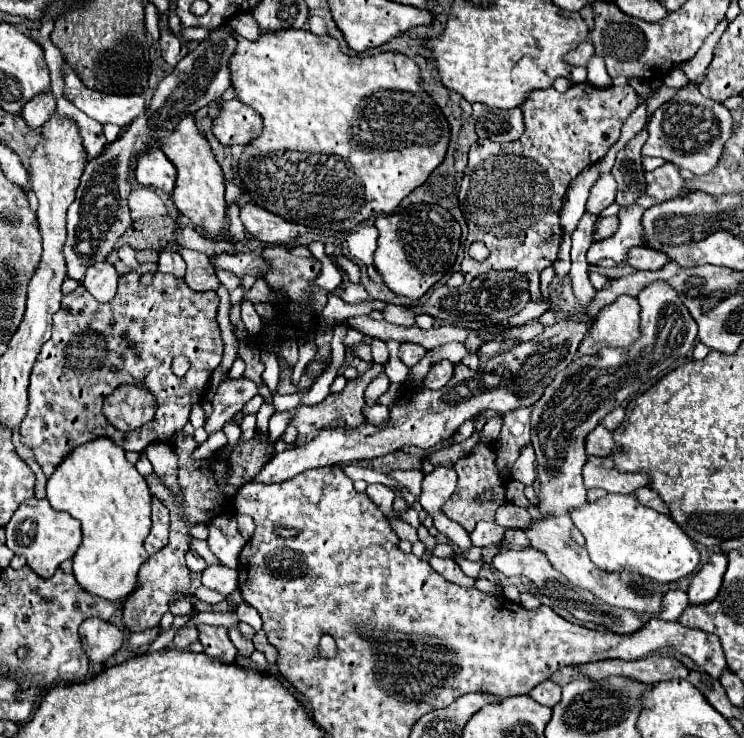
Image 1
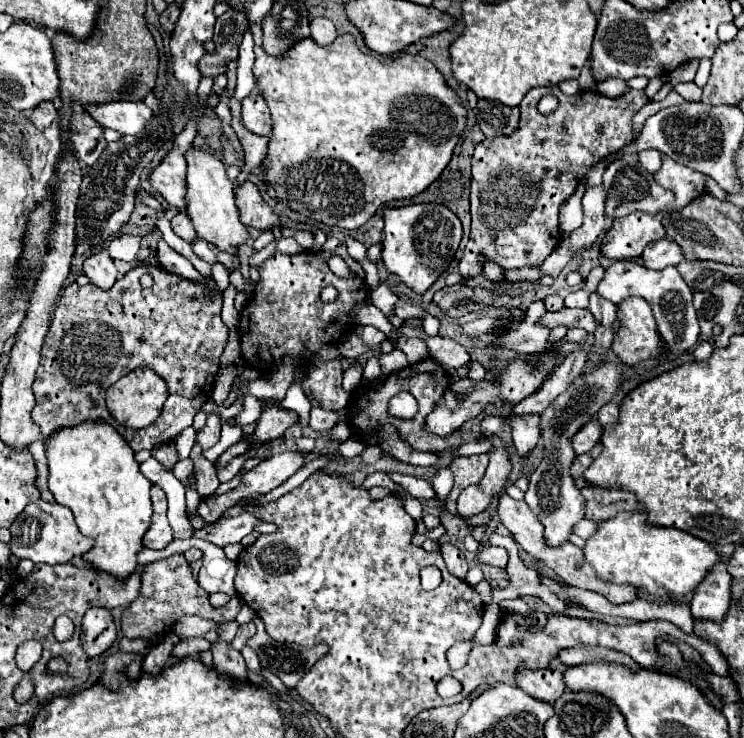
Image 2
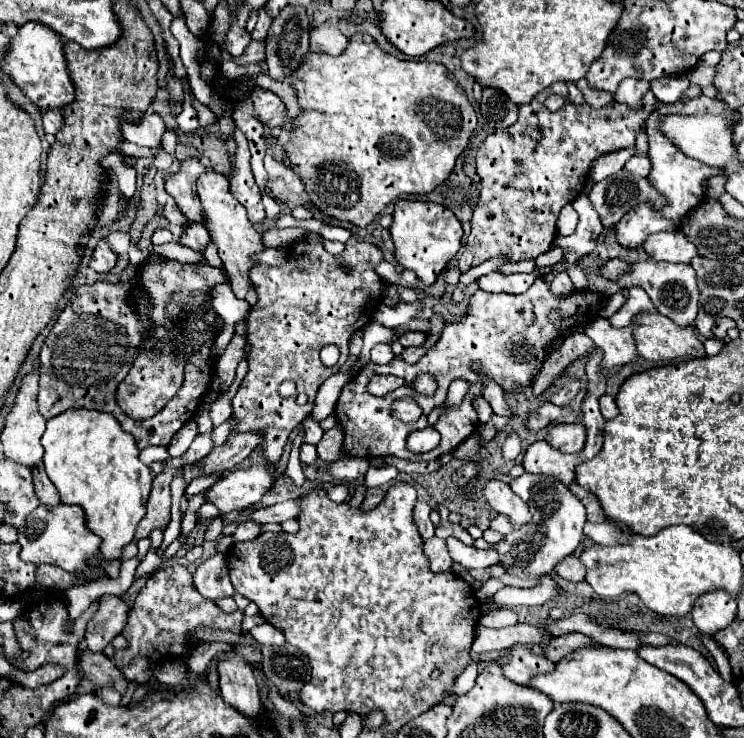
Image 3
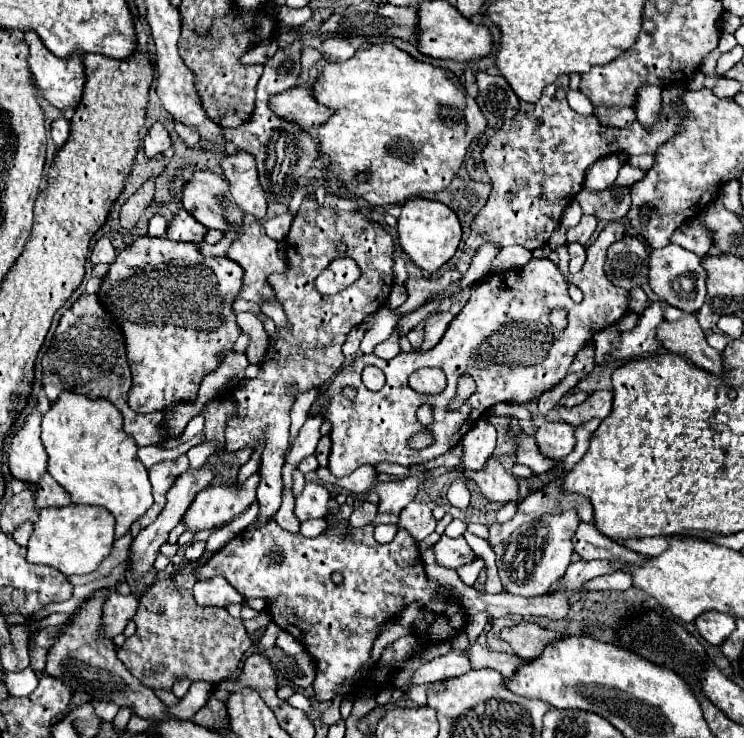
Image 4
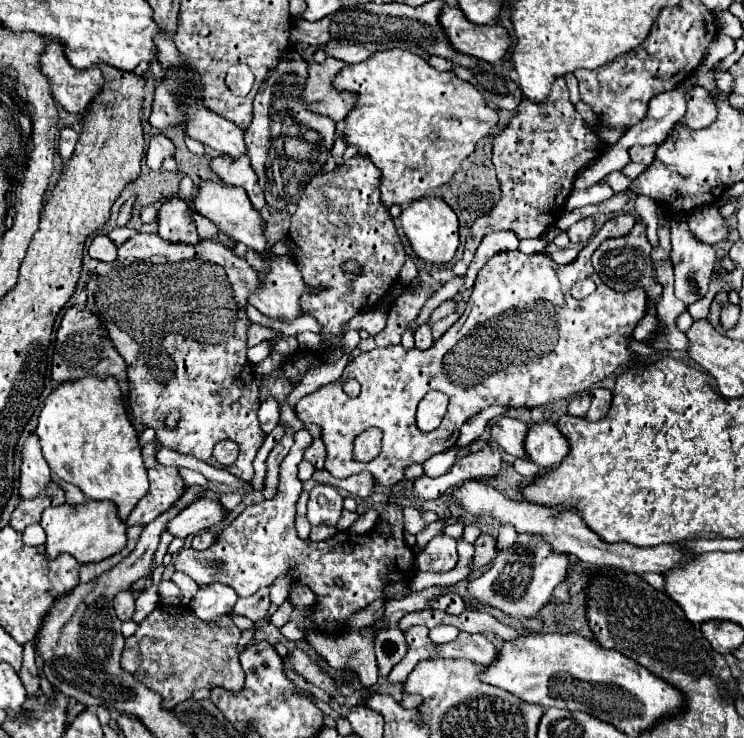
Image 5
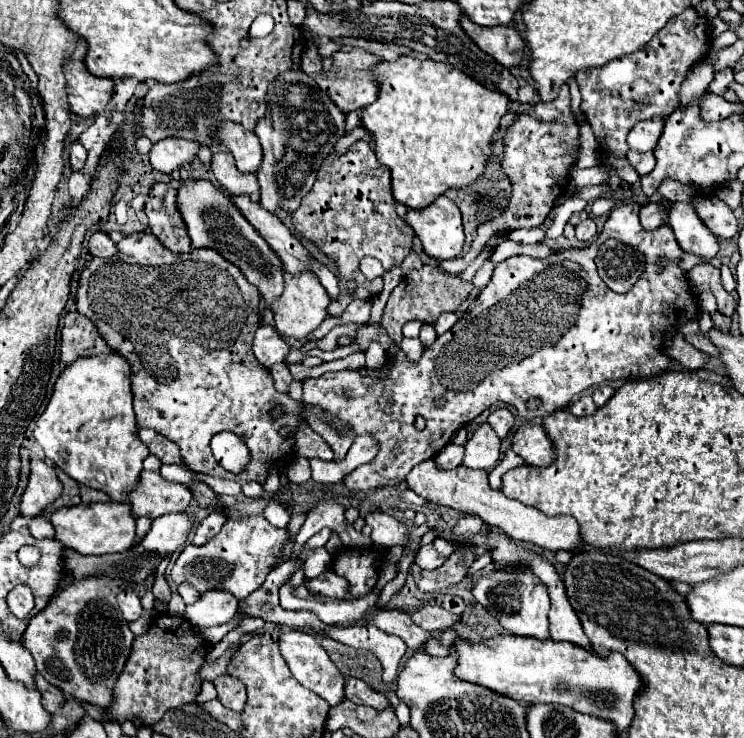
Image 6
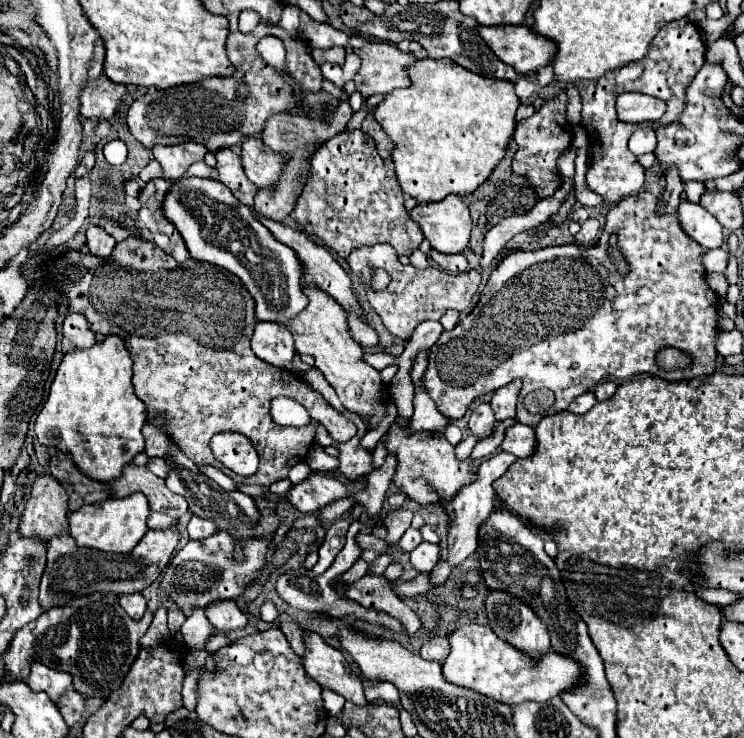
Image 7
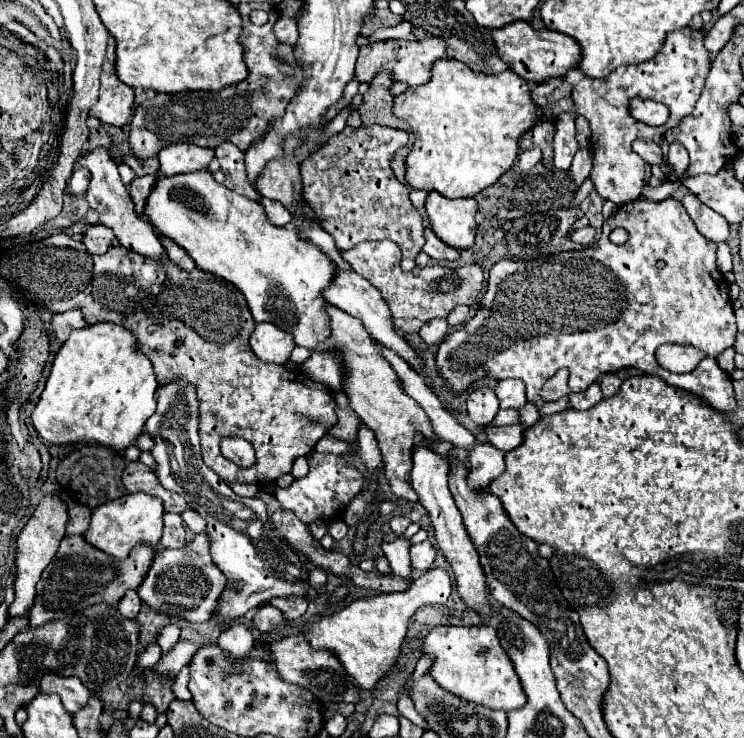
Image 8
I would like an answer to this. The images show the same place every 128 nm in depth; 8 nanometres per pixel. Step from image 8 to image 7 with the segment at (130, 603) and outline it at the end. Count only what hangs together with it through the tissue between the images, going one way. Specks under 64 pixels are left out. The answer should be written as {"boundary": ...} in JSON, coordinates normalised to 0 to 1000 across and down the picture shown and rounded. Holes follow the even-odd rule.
{"boundary":[[[169,805],[169,808],[161,808],[161,821],[169,827],[169,832],[180,840],[188,840],[191,832],[196,829],[196,813],[191,805]]]}

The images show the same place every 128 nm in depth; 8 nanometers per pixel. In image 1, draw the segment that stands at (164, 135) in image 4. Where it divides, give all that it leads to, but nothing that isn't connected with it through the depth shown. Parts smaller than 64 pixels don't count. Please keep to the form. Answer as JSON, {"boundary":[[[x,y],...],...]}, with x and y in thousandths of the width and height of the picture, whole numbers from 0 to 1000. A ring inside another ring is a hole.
{"boundary":[[[86,87],[83,95],[86,95],[86,108],[89,108],[89,122],[86,122],[89,133],[97,136],[99,144],[105,144],[110,152],[132,163],[134,168],[156,168],[167,173],[196,152],[194,133],[153,130],[153,127],[134,130],[134,125],[118,122],[91,87]]]}

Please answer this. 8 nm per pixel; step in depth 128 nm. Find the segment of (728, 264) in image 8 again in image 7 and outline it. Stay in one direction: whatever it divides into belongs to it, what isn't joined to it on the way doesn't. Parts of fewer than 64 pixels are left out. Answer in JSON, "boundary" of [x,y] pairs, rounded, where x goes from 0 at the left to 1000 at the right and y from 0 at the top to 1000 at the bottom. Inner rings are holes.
{"boundary":[[[973,336],[952,339],[946,347],[946,360],[952,360],[952,369],[973,369],[978,358],[978,341]]]}

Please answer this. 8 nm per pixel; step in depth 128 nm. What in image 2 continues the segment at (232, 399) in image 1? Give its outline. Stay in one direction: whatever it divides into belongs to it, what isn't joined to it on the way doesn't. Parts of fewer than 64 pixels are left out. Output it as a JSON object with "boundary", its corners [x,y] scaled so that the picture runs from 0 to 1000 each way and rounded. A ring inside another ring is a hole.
{"boundary":[[[290,550],[288,558],[280,561],[277,577],[272,583],[266,583],[266,588],[263,588],[263,599],[272,604],[272,610],[285,607],[296,596],[296,577],[298,577],[298,566],[296,566],[293,550]]]}

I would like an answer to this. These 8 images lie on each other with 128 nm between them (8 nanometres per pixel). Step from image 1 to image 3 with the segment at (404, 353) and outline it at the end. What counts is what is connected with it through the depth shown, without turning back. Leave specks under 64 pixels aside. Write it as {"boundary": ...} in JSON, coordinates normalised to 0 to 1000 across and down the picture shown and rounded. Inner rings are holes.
{"boundary":[[[543,450],[538,458],[535,458],[535,463],[540,466],[540,469],[565,469],[567,463],[570,463],[570,453],[567,450]]]}

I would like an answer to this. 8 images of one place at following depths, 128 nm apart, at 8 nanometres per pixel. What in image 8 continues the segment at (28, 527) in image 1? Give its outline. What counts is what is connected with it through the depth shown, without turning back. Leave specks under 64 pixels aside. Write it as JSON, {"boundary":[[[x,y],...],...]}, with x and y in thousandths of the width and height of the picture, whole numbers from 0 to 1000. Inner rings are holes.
{"boundary":[[[183,667],[183,669],[169,669],[159,678],[142,680],[124,694],[121,713],[113,724],[113,729],[126,737],[132,745],[167,759],[172,748],[185,740],[185,737],[202,737],[204,743],[212,743],[218,732],[218,715],[220,715],[220,686],[215,683],[215,675]]]}

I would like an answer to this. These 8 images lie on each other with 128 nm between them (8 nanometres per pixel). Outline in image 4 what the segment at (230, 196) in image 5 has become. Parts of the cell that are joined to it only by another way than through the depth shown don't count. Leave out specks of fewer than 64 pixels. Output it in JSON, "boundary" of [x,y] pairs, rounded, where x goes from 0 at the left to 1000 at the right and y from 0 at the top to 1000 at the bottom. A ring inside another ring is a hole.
{"boundary":[[[261,233],[245,257],[245,279],[277,309],[306,314],[301,298],[301,274],[306,271],[306,249],[288,233]]]}

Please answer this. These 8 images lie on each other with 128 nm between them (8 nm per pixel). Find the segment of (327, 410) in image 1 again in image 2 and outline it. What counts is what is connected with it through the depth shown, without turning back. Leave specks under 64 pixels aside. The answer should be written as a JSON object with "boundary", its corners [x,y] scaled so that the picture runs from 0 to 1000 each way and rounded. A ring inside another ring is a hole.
{"boundary":[[[530,472],[524,480],[513,480],[513,504],[522,509],[522,507],[530,507],[540,499],[548,496],[548,488],[546,488],[546,480],[538,474],[538,472]],[[360,550],[352,558],[341,585],[339,588],[328,588],[323,596],[331,596],[333,607],[339,607],[344,602],[358,602],[363,596],[376,593],[382,588],[382,583],[387,583],[398,572],[401,572],[401,561],[398,558],[382,558],[379,553]]]}

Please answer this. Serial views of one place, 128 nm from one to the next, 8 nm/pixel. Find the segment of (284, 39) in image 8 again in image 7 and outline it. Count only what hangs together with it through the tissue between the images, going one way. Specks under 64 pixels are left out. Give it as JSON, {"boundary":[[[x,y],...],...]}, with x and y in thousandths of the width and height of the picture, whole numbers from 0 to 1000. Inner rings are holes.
{"boundary":[[[384,8],[376,24],[376,38],[382,38],[390,49],[398,46],[401,38],[401,11],[398,8]]]}

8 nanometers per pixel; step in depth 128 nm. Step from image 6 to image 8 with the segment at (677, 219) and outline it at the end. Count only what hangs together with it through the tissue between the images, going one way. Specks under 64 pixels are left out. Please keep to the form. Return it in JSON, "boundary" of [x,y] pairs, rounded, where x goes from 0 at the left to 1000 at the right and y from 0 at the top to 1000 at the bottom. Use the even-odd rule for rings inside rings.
{"boundary":[[[930,263],[919,266],[917,276],[925,285],[925,290],[930,293],[935,309],[949,322],[954,322],[957,328],[978,325],[978,301],[965,287],[957,287],[957,282],[952,282],[949,276],[941,276],[941,271],[935,271],[935,266],[930,266]]]}

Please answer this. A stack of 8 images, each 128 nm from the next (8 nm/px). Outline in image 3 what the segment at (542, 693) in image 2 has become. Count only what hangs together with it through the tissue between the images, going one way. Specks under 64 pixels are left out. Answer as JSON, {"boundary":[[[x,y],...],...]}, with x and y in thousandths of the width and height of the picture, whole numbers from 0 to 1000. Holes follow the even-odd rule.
{"boundary":[[[696,875],[685,894],[680,900],[675,900],[677,916],[694,927],[712,927],[712,919],[726,913],[726,911],[739,911],[745,908],[745,900],[728,889],[720,889],[715,883],[710,883],[704,875]]]}

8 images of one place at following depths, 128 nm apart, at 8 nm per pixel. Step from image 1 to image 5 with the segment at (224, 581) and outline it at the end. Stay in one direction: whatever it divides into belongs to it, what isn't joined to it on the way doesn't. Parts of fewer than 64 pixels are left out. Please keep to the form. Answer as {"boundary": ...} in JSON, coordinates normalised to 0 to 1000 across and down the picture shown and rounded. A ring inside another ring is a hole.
{"boundary":[[[293,789],[293,791],[272,794],[266,805],[255,813],[253,827],[269,840],[290,843],[296,835],[304,835],[312,829],[317,813],[320,813],[317,802],[309,794]]]}

